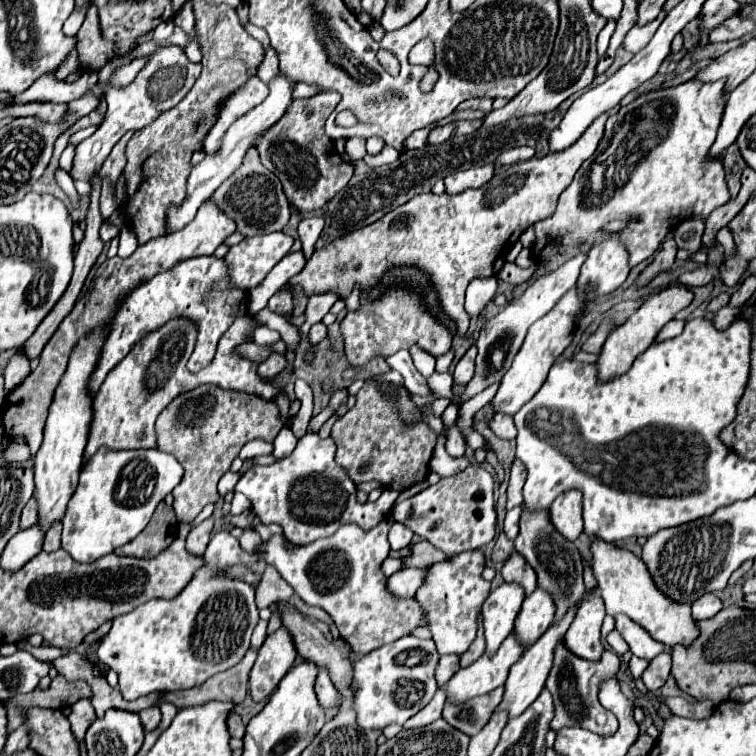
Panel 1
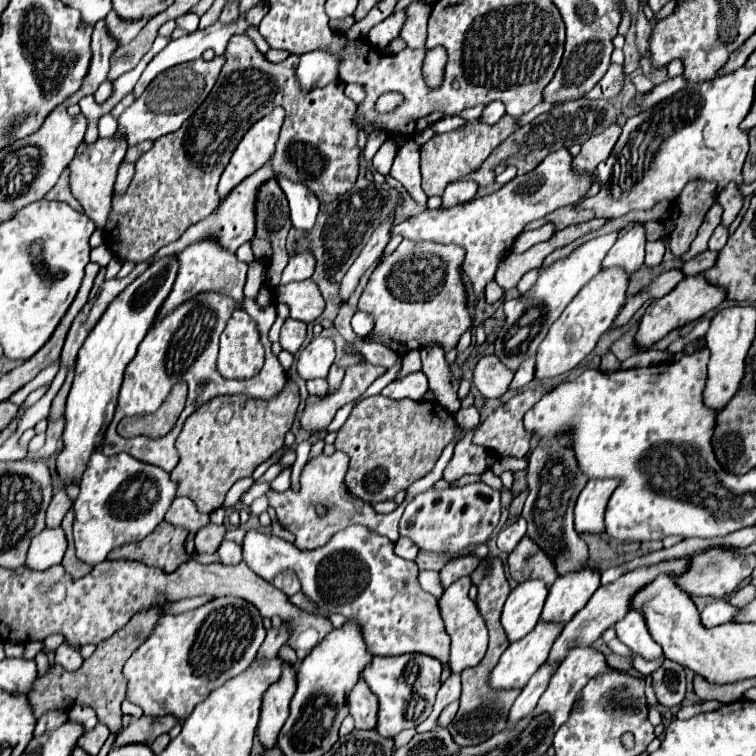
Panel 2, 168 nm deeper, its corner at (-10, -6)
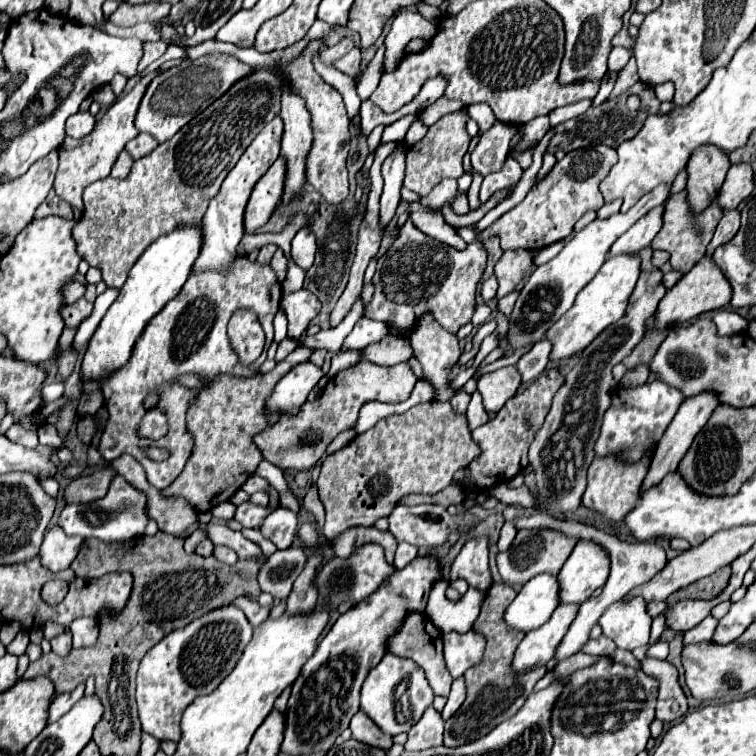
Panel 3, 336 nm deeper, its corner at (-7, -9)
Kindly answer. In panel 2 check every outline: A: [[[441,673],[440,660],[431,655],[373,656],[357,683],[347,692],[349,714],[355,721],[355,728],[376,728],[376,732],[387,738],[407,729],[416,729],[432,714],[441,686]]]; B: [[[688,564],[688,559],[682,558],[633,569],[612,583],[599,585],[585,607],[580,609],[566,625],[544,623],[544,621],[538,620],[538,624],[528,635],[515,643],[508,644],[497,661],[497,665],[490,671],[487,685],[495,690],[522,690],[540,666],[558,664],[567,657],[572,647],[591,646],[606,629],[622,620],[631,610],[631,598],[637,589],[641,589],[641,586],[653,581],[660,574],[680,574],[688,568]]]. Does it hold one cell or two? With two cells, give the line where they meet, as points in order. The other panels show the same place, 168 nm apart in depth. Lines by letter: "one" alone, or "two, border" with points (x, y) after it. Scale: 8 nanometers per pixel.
A: two, border (361, 675), (367, 687), (377, 699), (375, 727)
B: two, border (563, 626), (549, 649), (547, 658), (544, 661), (545, 663)

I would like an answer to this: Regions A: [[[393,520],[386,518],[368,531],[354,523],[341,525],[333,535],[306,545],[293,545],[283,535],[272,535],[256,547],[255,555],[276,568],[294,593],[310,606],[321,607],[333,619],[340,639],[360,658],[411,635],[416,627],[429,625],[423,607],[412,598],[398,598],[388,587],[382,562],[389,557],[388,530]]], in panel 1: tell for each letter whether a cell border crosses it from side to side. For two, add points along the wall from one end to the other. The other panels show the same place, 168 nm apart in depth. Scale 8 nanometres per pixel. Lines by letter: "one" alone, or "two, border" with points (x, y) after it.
A: one

